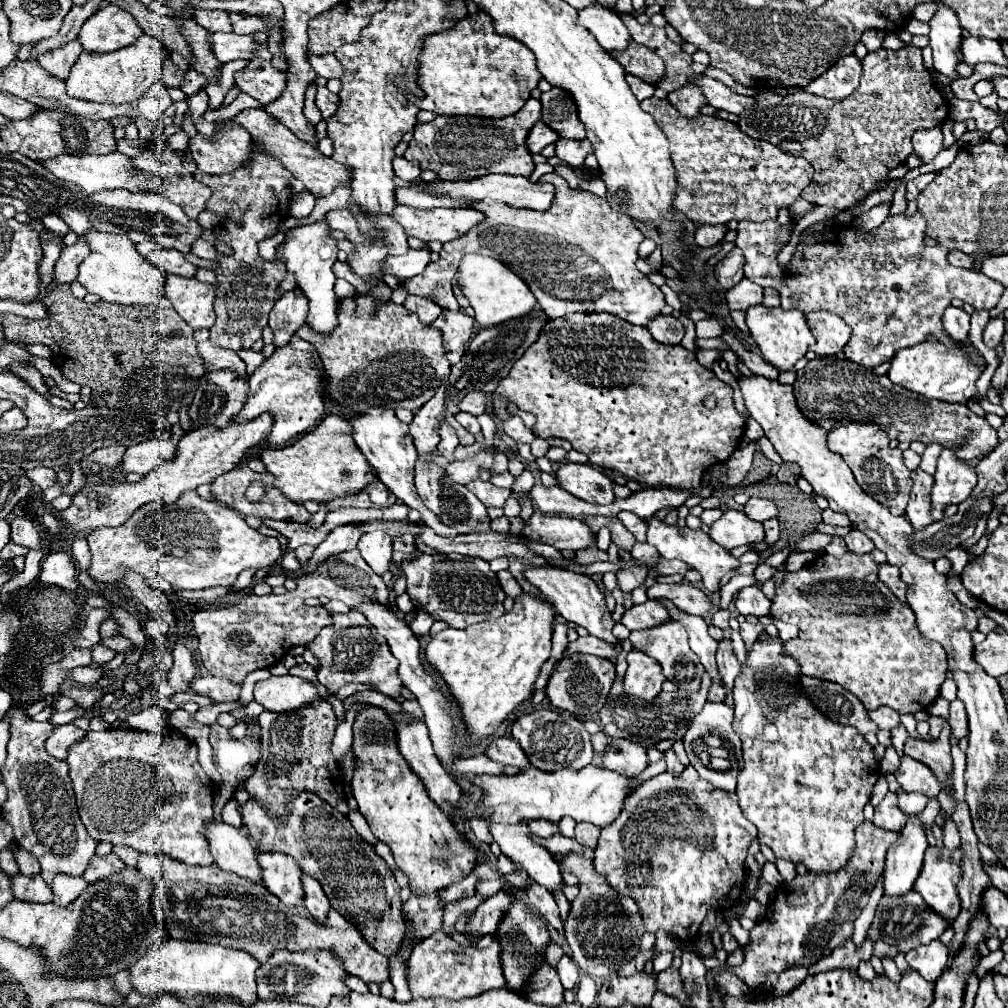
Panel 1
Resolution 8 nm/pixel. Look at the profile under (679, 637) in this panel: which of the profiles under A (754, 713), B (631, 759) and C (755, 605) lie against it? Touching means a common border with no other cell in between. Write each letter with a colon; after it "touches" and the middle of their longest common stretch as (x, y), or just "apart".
A: apart
B: apart
C: apart

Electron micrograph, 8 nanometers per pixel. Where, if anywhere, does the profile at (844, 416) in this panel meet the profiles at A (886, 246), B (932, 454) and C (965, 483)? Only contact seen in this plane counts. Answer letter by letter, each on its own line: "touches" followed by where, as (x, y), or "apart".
A: touches (858, 364)
B: touches (937, 444)
C: touches (961, 457)

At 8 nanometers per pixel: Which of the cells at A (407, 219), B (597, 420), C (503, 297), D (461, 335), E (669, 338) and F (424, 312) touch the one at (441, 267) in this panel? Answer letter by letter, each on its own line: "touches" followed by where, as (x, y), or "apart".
A: touches (471, 227)
B: touches (601, 311)
C: touches (520, 278)
D: touches (451, 310)
E: touches (651, 319)
F: touches (428, 298)

